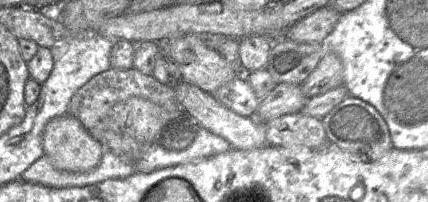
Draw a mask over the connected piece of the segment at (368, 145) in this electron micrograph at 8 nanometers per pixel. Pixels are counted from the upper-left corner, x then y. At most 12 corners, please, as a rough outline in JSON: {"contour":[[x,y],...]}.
{"contour":[[348,95],[321,118],[329,144],[372,162],[392,148],[387,122]]}

